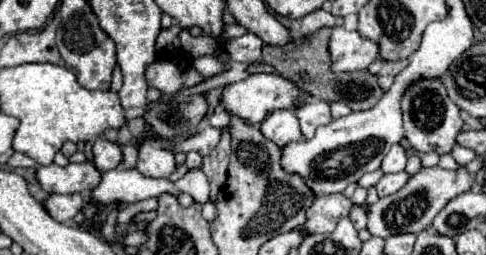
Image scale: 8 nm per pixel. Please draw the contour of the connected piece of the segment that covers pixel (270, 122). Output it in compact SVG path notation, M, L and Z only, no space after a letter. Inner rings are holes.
M274 110L260 124L262 134L272 140L276 146L284 146L290 142L302 140L298 118L292 110Z

